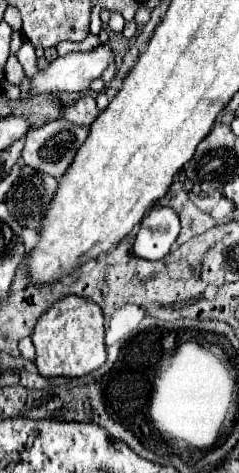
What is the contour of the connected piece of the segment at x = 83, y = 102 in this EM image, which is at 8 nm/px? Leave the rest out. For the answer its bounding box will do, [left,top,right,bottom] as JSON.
[63,96,99,128]

